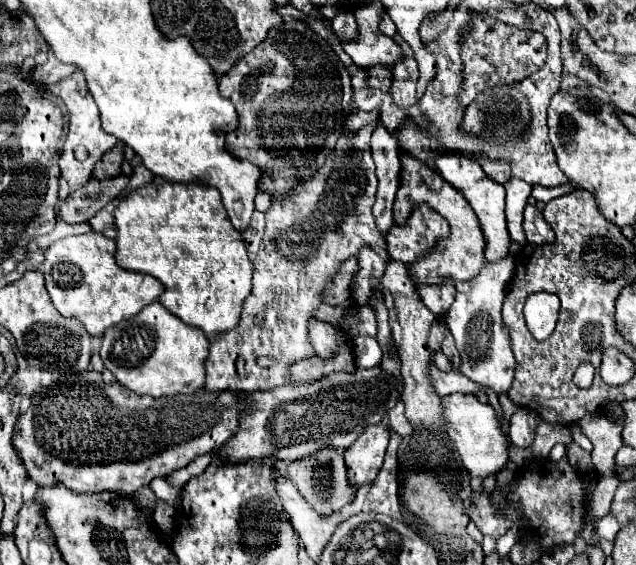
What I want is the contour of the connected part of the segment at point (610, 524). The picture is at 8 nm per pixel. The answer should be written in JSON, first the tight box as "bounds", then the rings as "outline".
{"bounds":[592,514,620,544],"outline":[[[612,514],[604,516],[602,520],[598,520],[598,522],[596,522],[596,536],[594,536],[594,542],[592,542],[592,544],[598,544],[598,540],[600,540],[600,538],[614,540],[614,536],[618,534],[618,530],[620,530],[618,520],[616,520]]]}

